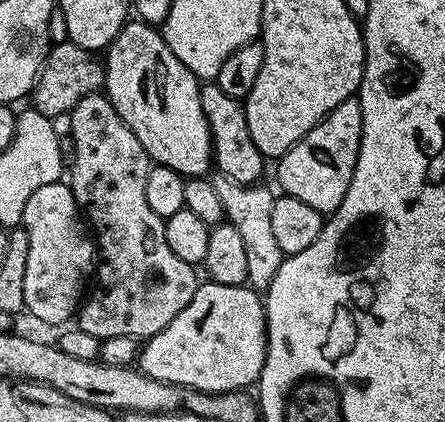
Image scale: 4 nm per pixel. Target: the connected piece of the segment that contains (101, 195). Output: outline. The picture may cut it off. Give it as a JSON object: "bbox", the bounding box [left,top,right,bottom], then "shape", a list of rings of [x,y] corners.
{"bbox":[69,94,197,341],"shape":[[[106,94],[81,97],[70,111],[70,119],[75,152],[69,155],[69,186],[76,203],[85,205],[85,219],[97,248],[97,266],[93,271],[95,288],[92,291],[90,288],[82,300],[77,312],[77,326],[100,341],[109,337],[133,337],[146,341],[161,333],[161,329],[165,329],[165,325],[169,325],[169,321],[189,305],[197,286],[196,268],[181,261],[181,257],[169,249],[169,241],[165,241],[165,220],[153,213],[153,209],[149,209],[149,201],[145,201],[145,185],[153,160],[141,141],[137,141],[133,129],[121,121]]]}

